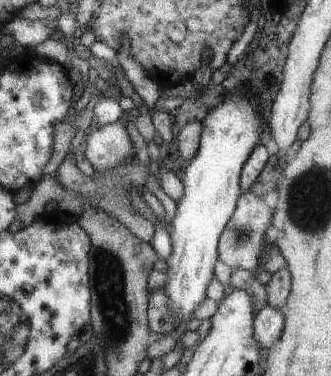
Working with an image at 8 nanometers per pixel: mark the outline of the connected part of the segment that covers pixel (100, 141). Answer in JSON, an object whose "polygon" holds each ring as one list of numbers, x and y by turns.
{"polygon":[[115,121,105,124,89,134,84,155,97,172,117,170,117,166,121,166,121,164,136,161,132,142,125,126,121,122]]}

